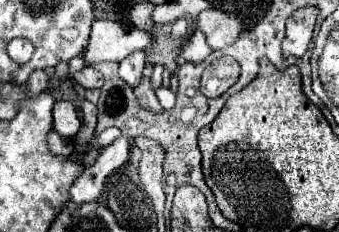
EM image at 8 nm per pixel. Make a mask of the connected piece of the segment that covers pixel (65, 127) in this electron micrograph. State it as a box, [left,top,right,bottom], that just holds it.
[53,99,81,137]

